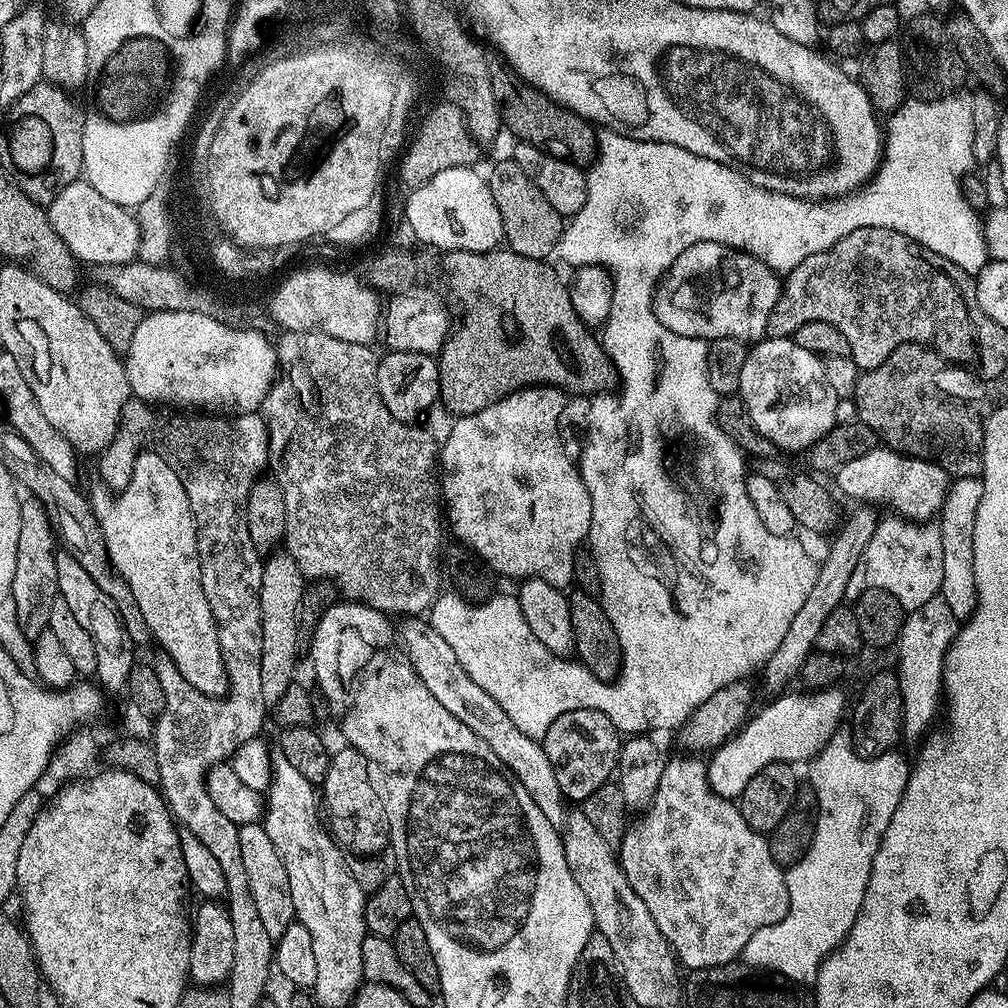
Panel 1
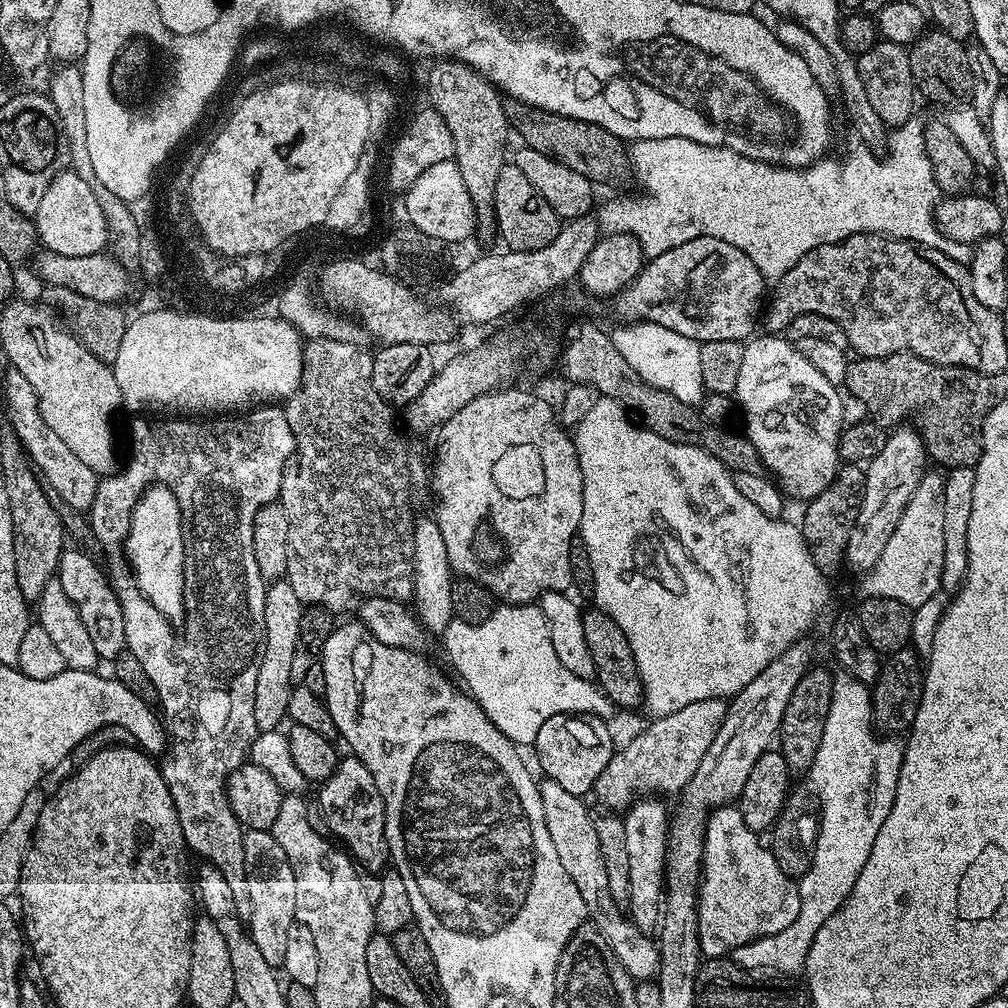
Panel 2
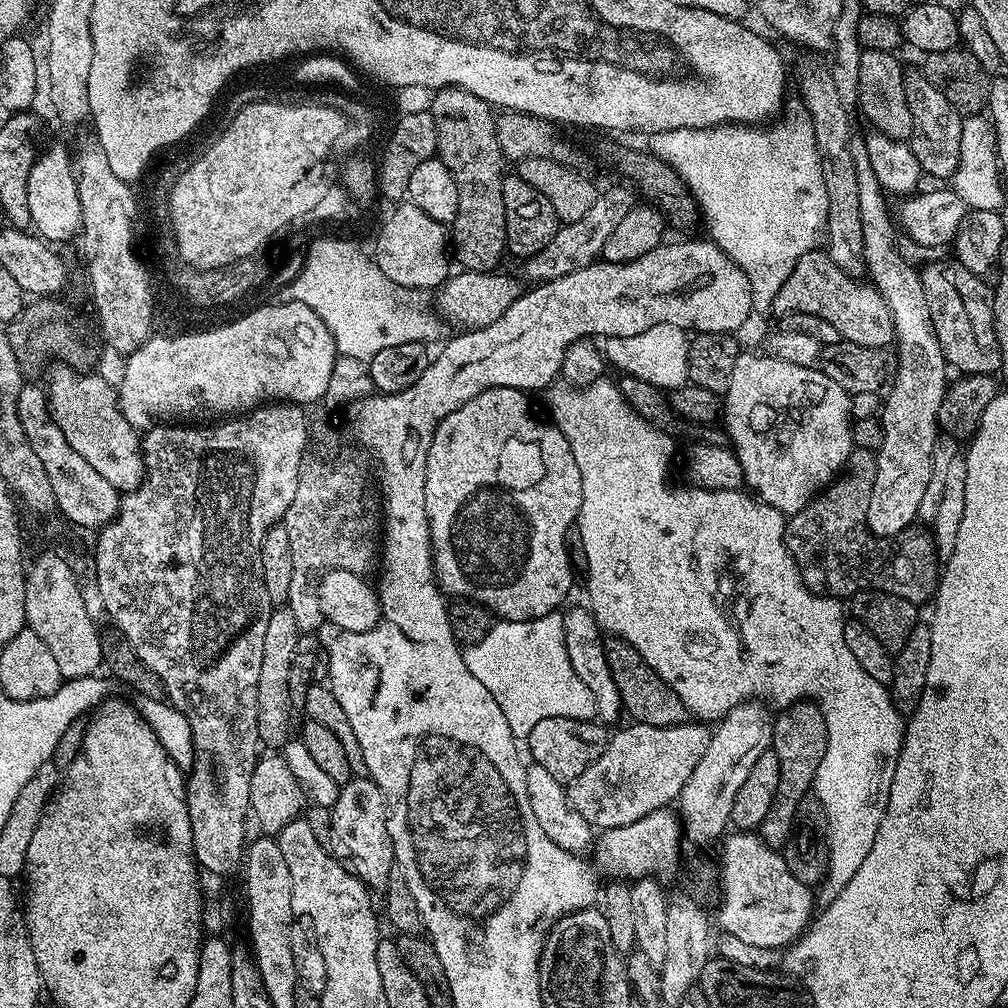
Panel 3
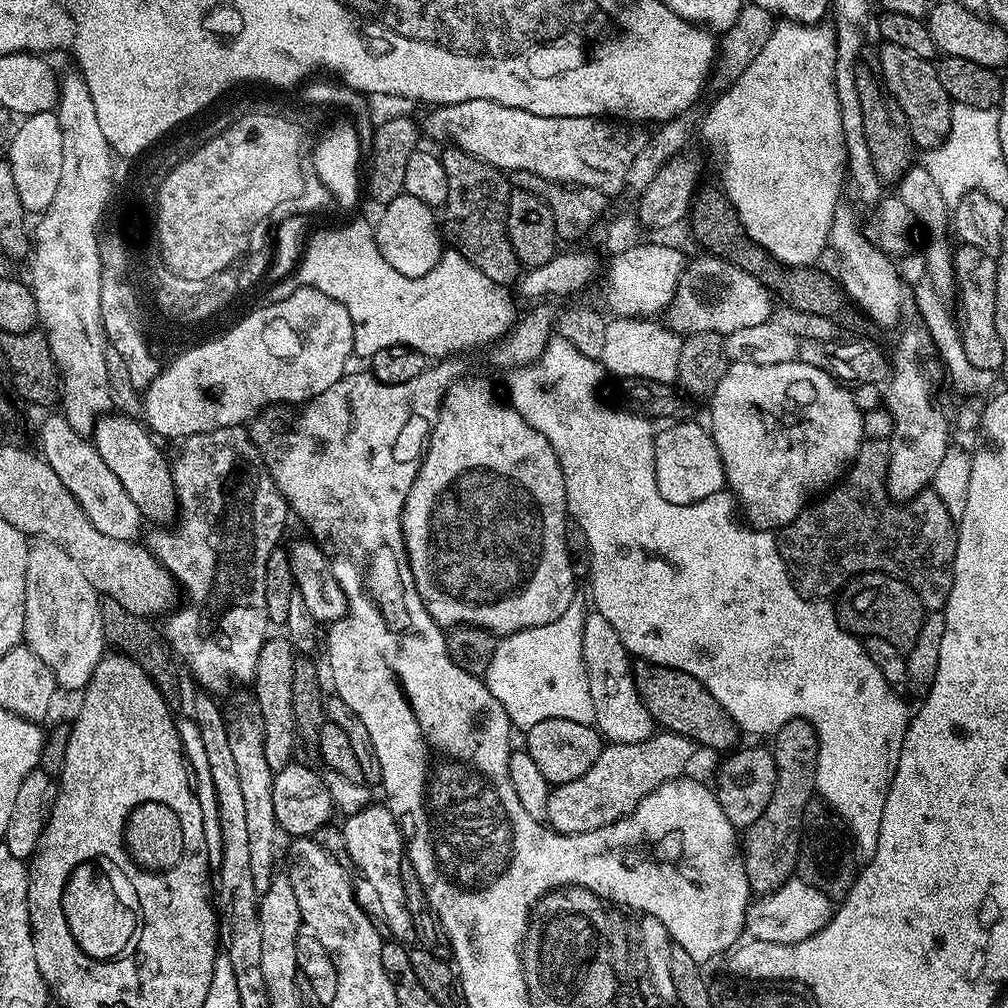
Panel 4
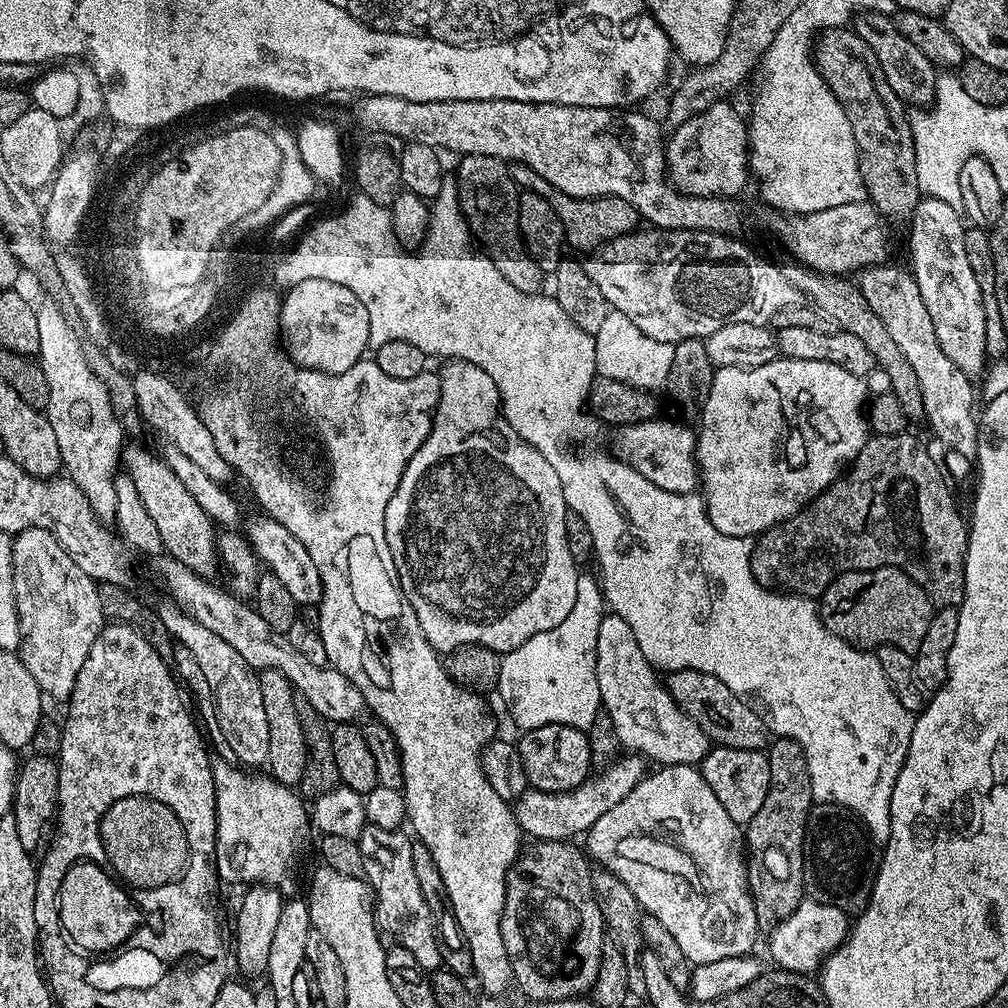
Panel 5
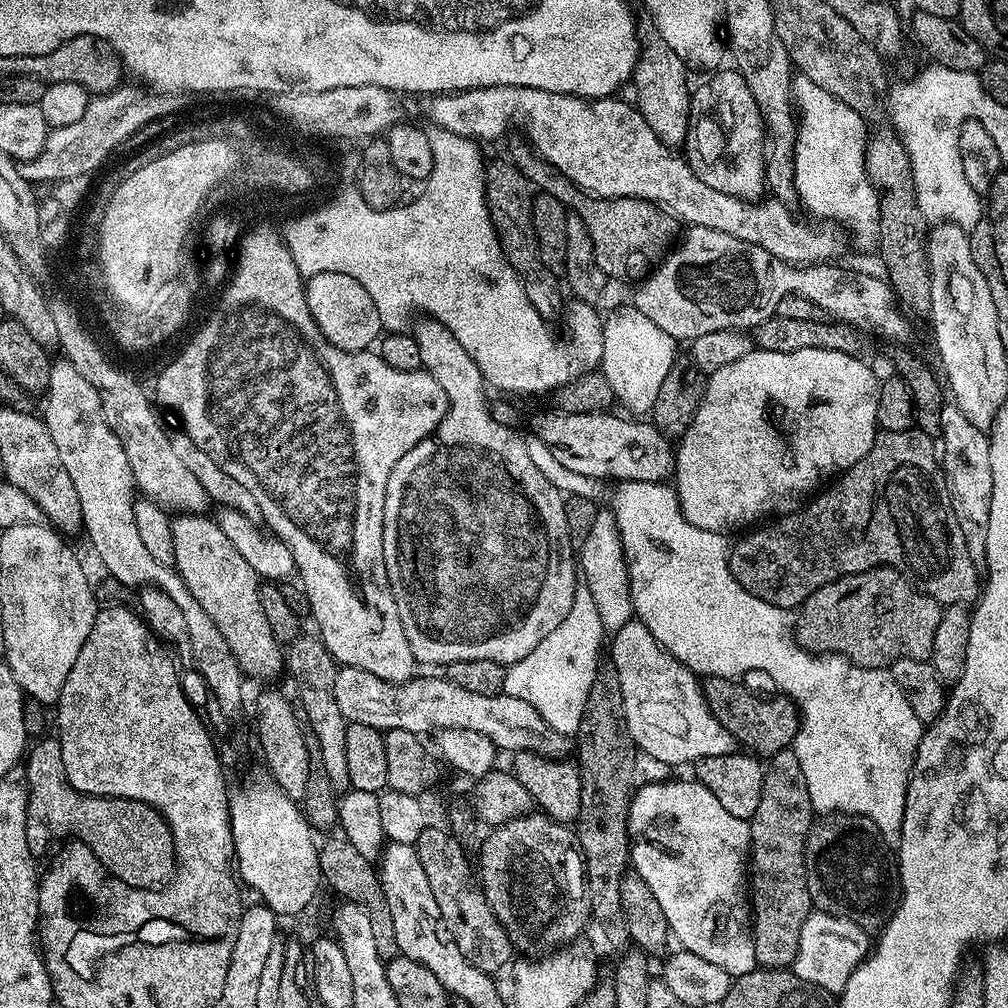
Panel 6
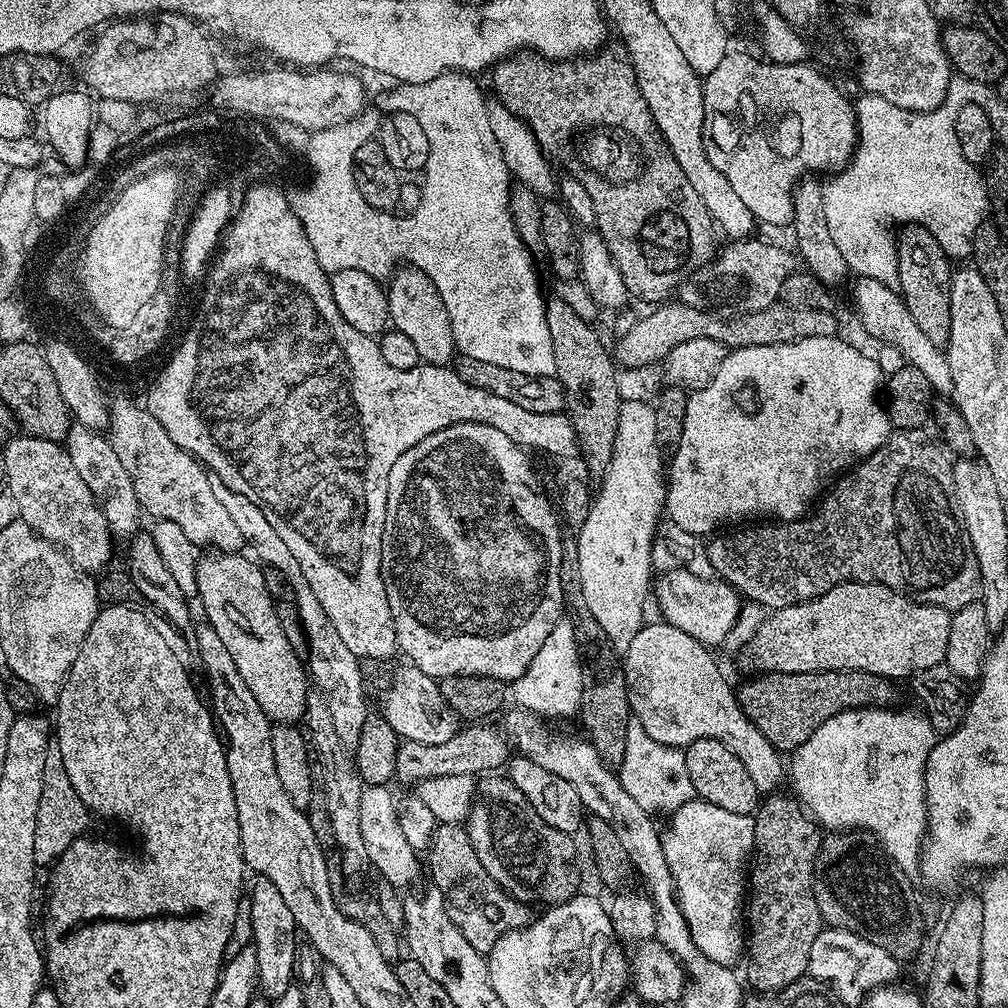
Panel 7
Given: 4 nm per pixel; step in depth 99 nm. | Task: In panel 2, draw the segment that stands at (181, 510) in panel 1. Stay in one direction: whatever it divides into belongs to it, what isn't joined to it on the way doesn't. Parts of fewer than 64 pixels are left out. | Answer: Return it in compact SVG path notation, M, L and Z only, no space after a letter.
M164 484L154 485L142 494L136 508L131 509L132 521L126 524L126 543L128 542L128 560L132 563L131 575L136 581L140 595L151 607L156 608L164 617L173 622L183 621L186 616L184 607L184 519L174 498L172 489Z

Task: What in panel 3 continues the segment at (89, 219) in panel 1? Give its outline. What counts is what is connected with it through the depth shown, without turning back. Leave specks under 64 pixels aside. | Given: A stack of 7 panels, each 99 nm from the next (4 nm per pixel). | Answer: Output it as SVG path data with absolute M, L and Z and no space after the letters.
M52 144L37 155L34 166L28 169L26 202L30 202L31 227L49 242L68 240L80 231L80 199L76 189L74 160L60 144Z

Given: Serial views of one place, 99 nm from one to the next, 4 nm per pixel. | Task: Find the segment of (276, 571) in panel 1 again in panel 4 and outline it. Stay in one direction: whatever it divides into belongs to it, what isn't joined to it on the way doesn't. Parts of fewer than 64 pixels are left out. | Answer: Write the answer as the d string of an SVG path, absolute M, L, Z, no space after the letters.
M273 635L265 640L258 654L254 677L254 685L256 684L254 704L260 713L260 721L264 727L266 766L270 766L274 774L281 772L287 764L293 763L294 753L298 748L294 726L294 662L297 653L292 643L288 641L287 635L279 635Z

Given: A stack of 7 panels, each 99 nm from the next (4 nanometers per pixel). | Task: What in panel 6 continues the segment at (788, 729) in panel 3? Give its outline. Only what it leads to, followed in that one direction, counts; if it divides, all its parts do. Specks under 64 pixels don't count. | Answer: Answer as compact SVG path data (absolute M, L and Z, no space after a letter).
M791 747L783 748L778 754L767 757L764 770L764 789L751 818L752 846L750 849L750 919L752 921L752 941L756 962L762 968L791 969L798 954L798 938L802 935L802 924L814 911L810 890L806 882L804 851L808 827L814 819L814 809L810 802L810 790L806 790L806 774L802 774L802 762Z

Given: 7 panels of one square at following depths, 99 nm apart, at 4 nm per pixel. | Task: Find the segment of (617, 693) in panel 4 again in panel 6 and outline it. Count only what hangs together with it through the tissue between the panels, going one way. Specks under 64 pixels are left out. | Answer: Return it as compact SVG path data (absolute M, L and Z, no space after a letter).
M633 618L614 632L612 640L612 662L610 668L616 672L618 685L622 692L622 707L625 711L626 726L637 749L641 753L659 761L677 766L677 764L695 765L704 756L717 756L737 751L736 740L718 722L704 697L704 690L697 673L687 668L681 660L675 660L659 642L652 637L650 630L639 620Z

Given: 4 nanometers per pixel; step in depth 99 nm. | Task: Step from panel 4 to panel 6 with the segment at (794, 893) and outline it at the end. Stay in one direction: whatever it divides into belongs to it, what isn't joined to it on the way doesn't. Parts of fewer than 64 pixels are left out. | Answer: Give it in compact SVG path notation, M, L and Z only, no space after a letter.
M814 910L802 924L802 935L798 938L798 954L790 970L798 978L822 990L839 994L843 992L853 970L868 956L870 951L868 936L869 933L865 929L859 928L846 918Z

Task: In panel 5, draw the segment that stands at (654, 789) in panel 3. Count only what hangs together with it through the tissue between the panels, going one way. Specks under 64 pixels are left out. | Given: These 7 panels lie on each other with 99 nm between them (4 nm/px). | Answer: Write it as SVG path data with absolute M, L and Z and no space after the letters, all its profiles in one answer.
M639 754L624 755L613 759L611 763L603 769L605 772L598 773L599 771L597 771L595 775L583 780L577 788L569 792L537 792L535 790L529 790L522 793L514 804L516 820L520 824L521 829L523 829L527 835L529 832L532 838L536 840L571 841L573 838L576 838L572 836L583 837L592 829L594 822L598 822L598 818L602 818L602 814L606 814L606 810L614 810L614 806L618 806L618 802L622 802L622 798L626 798L630 794L630 790L634 790L634 786L638 786L638 782L644 780L646 775L646 769L644 769L644 764L646 765L645 757Z

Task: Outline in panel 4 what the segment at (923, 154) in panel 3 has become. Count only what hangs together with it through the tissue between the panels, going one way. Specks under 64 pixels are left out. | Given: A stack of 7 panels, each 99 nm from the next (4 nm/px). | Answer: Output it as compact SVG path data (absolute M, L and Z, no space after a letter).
M883 43L880 46L881 81L885 89L898 102L906 114L908 129L913 143L922 150L929 150L944 142L951 124L951 112L954 102L942 89L938 79L936 65L931 60L918 58L916 54L903 50L902 46Z

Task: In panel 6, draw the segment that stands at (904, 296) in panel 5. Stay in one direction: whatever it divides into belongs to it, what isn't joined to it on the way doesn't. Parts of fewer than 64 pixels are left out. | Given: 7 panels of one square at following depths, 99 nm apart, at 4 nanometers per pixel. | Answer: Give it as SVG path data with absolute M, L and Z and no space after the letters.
M946 404L942 412L942 422L944 424L941 432L942 444L942 467L947 478L948 493L951 498L951 508L954 516L962 530L963 537L966 538L967 550L970 558L978 568L983 567L986 554L986 534L990 520L990 498L993 497L993 471L990 469L989 435L974 426L972 422L964 416L963 412L953 404Z

